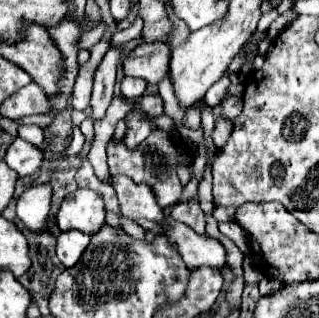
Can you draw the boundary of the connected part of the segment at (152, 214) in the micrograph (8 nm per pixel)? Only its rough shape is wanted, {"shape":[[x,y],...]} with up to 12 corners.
{"shape":[[111,176],[123,216],[156,222],[163,210],[149,186]]}

